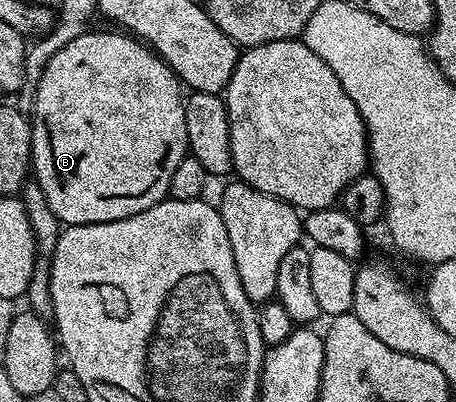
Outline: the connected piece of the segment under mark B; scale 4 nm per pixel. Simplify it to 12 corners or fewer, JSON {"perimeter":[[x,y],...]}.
{"perimeter":[[88,30],[45,66],[34,182],[63,225],[133,217],[188,155],[180,80]]}

